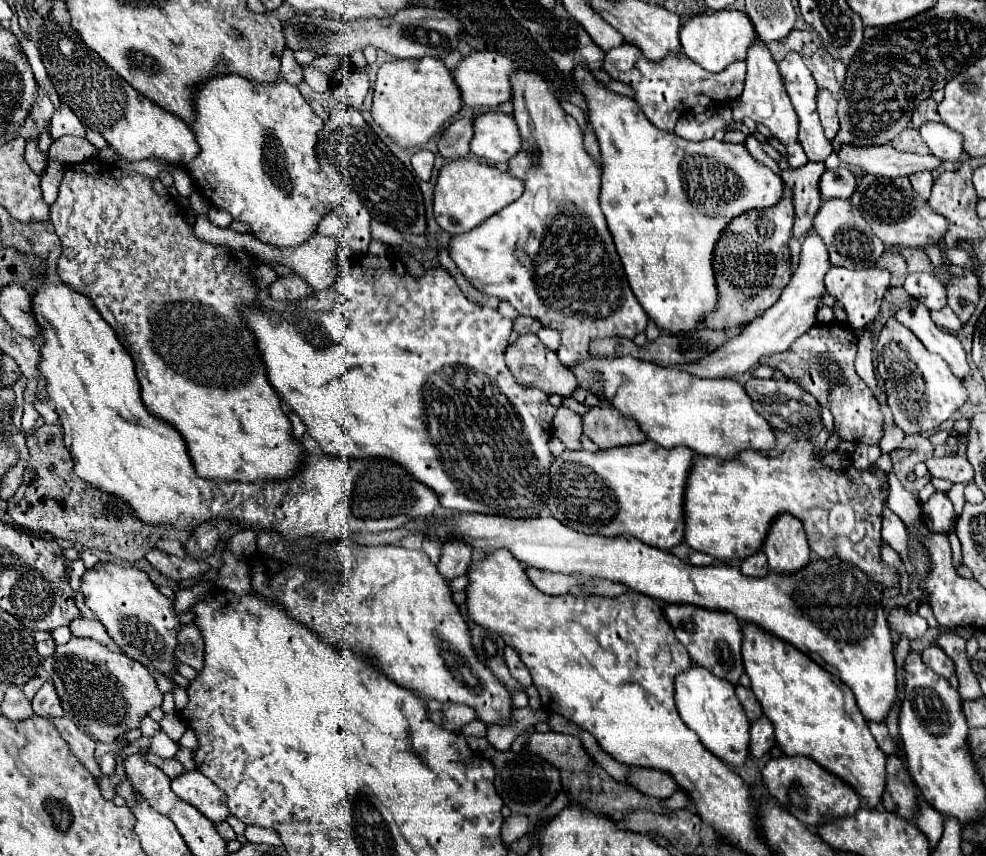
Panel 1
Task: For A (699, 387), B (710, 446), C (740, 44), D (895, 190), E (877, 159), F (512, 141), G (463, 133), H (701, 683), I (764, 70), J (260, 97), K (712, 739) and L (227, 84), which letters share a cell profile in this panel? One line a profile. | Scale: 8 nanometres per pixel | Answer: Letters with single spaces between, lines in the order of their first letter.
A B
C
D
E
F
G
H K
I
J L

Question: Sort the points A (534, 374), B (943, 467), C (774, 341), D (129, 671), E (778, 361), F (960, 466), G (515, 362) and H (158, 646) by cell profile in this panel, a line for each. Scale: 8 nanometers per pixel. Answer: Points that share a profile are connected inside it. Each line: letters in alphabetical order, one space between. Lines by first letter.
A G
B F
C
D
E
H

